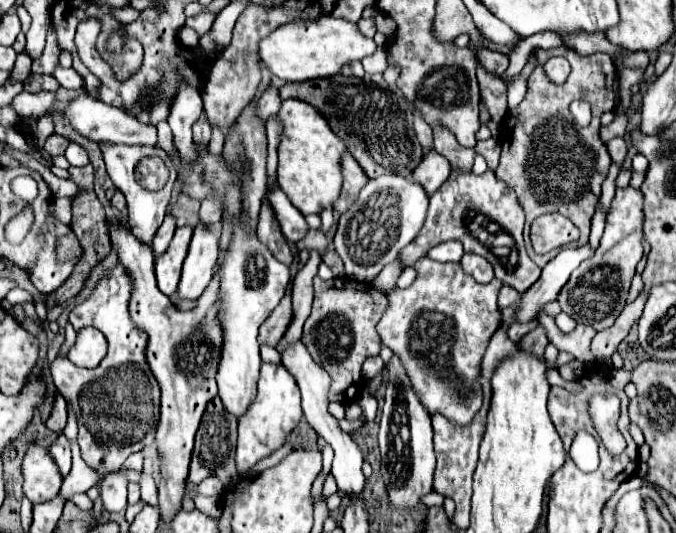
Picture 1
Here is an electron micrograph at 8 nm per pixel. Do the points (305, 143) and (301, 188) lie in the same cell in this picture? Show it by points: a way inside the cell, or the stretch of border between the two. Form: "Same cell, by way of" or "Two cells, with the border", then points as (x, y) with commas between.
Same cell, by way of (307, 164)

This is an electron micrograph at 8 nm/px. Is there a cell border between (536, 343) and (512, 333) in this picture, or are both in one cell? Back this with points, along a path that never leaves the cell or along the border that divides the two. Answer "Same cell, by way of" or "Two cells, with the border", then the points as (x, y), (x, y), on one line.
Two cells, with the border (518, 344), (521, 341), (521, 338), (526, 333), (531, 332), (531, 330), (534, 330), (538, 326), (538, 323)

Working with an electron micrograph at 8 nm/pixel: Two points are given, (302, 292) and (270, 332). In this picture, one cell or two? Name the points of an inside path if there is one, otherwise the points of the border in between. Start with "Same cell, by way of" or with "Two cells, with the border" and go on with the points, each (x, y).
Two cells, with the border (279, 348), (281, 338), (283, 338), (285, 332), (289, 329), (290, 321), (293, 321), (292, 291), (290, 289)

